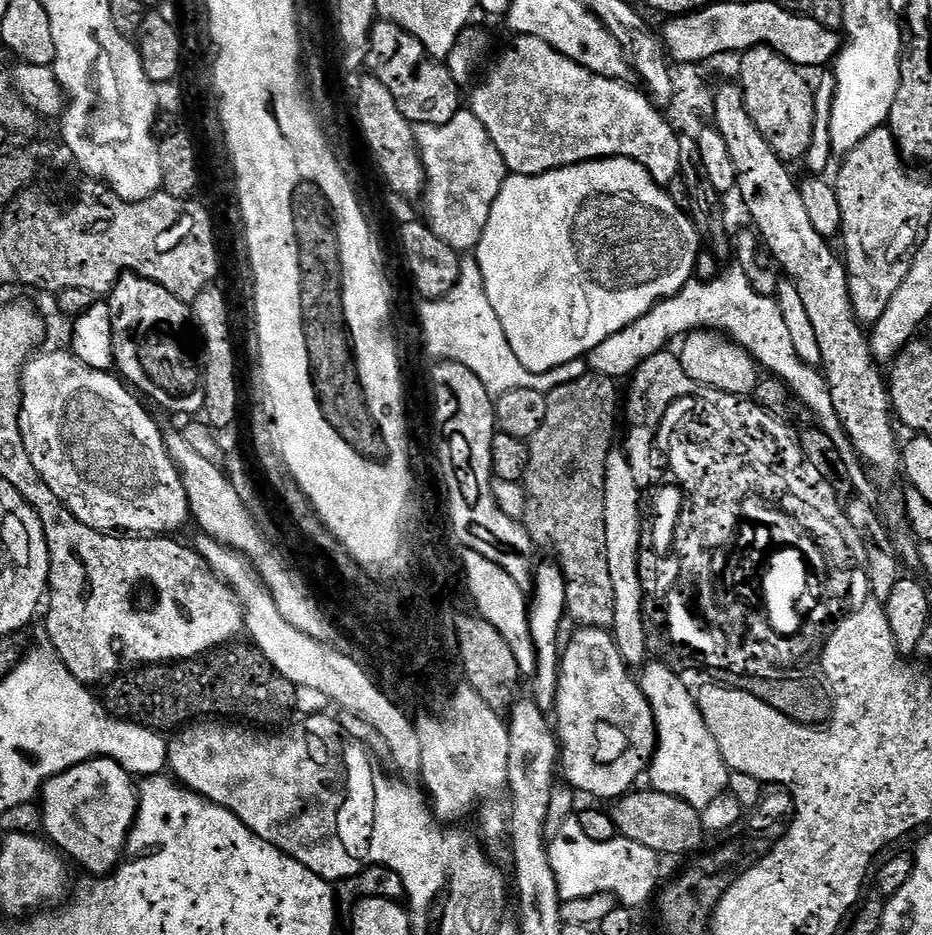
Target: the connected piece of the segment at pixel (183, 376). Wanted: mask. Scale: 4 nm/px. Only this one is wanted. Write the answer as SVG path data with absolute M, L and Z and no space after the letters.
M134 272L121 274L106 303L110 310L112 359L115 367L120 367L119 375L158 407L180 416L197 415L204 407L204 341L192 319L191 307L174 298L170 290Z

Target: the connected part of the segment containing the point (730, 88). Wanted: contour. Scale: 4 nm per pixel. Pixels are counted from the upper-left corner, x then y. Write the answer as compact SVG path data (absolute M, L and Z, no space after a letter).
M732 82L716 90L714 106L712 120L716 130L725 139L730 158L734 161L737 193L740 192L763 245L766 244L772 252L773 258L792 280L805 303L806 314L813 323L818 348L822 353L820 361L831 390L831 401L847 430L853 451L856 452L864 440L898 440L892 429L887 383L872 357L865 331L850 302L845 263L839 255L835 256L829 245L831 243L811 225L797 181L795 178L793 180L787 163L778 159L750 118L740 86Z

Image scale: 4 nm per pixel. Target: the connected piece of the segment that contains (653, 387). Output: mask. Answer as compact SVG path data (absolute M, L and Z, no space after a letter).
M665 350L663 352L659 352L658 354L654 354L650 358L646 358L646 362L642 362L642 366L640 367L637 372L632 373L630 377L630 383L632 385L628 388L628 396L626 392L626 399L623 401L622 404L622 416L626 418L626 424L628 426L626 430L626 438L624 440L624 444L622 444L622 450L627 454L628 461L631 464L631 470L633 471L634 475L634 482L637 482L640 489L644 490L644 476L648 476L648 452L651 452L651 442L653 441L653 435L656 434L656 429L659 425L659 421L661 421L662 416L666 414L666 410L672 405L687 399L688 395L691 392L696 392L696 388L700 385L698 382L694 382L694 378L690 378L690 374L686 374L686 370L682 370L682 362L680 361L679 355L675 351L672 350Z

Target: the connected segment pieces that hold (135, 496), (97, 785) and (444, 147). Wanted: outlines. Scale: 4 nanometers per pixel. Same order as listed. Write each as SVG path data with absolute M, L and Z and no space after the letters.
M65 350L65 352L42 352L43 351L41 351L39 354L33 355L31 359L29 359L28 363L24 365L24 370L20 378L20 429L22 430L22 442L26 446L26 454L30 454L30 458L34 462L34 470L42 478L42 482L46 482L46 486L50 486L52 493L54 493L55 496L64 503L64 505L70 510L70 514L74 514L74 518L78 518L78 522L82 522L86 526L90 526L99 532L106 532L109 534L147 534L152 538L160 538L165 534L176 534L176 531L178 531L184 523L189 523L190 511L188 508L188 499L186 498L186 490L184 489L184 483L180 477L180 472L176 469L176 463L174 463L174 461L170 458L170 454L168 453L165 433L163 431L160 433L160 428L158 425L156 425L155 418L152 417L151 414L139 404L141 401L137 399L137 397L133 395L131 391L129 391L129 389L126 387L125 381L121 379L119 375L113 374L111 371L99 372L98 370L94 370L90 366L86 366L84 363L82 363L82 361L80 361L75 354L68 350Z
M100 757L96 760L88 760L86 763L80 763L76 767L71 767L70 770L64 771L60 775L56 775L52 779L48 779L41 788L40 805L43 814L43 833L47 839L70 860L76 860L82 867L86 868L89 875L99 878L104 875L109 875L121 861L125 853L128 841L128 835L131 832L132 824L136 820L137 806L139 804L139 789L135 780L124 767L122 767L116 760L106 759Z
M461 110L445 124L415 125L416 141L420 147L420 157L424 163L424 173L428 179L426 191L422 197L426 223L442 242L446 242L461 254L471 253L480 244L482 234L486 230L486 222L490 222L490 210L502 190L504 181L510 173L504 164L502 154L498 154L498 146L486 134L486 126L478 122L478 118L470 110Z

